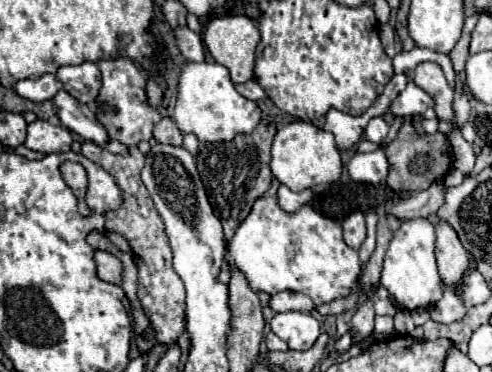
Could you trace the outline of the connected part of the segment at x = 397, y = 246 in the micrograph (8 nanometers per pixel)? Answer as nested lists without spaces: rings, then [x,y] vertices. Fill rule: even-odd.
[[[427,218],[407,220],[393,234],[383,260],[381,286],[385,286],[395,298],[397,306],[405,310],[431,308],[437,300],[441,300],[439,274],[435,262],[435,228]]]

